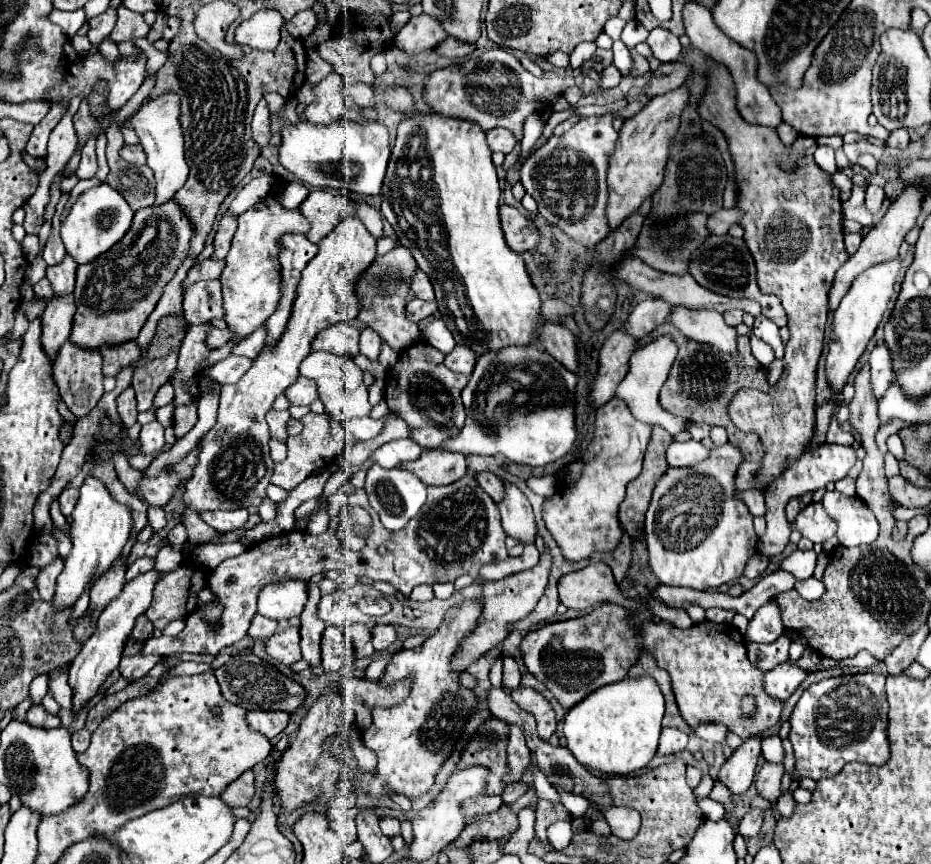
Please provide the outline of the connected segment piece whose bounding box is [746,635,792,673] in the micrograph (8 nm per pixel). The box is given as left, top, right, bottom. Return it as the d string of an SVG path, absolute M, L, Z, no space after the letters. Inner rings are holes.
M782 635L780 639L776 639L774 643L768 645L758 645L758 643L748 643L748 659L752 661L752 665L756 665L760 671L770 671L776 665L788 661L788 649L790 649L790 639L786 635Z

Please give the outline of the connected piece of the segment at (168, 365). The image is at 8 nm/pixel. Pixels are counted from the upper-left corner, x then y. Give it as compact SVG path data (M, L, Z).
M174 349L166 357L160 357L154 361L144 361L136 369L134 379L132 379L132 387L136 389L140 413L150 411L154 407L154 395L170 379L170 373L176 369L176 357L178 357L178 349Z

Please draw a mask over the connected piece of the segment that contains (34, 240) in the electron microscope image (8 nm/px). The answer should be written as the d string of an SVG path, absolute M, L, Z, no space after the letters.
M26 235L22 241L22 251L26 255L26 259L32 263L38 255L38 237L36 235Z

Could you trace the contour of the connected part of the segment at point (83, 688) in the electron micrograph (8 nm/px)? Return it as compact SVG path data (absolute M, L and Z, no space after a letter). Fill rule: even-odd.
M148 571L148 573L144 573L144 575L140 575L140 577L132 579L132 581L128 581L126 587L124 587L124 591L104 607L102 615L98 617L98 625L96 625L94 635L82 645L82 651L70 663L70 687L74 689L74 709L72 709L74 713L78 713L82 709L82 705L90 697L96 695L98 687L104 683L104 677L118 667L124 643L126 643L126 639L132 633L134 621L136 621L138 615L146 613L146 609L148 609L148 605L152 601L154 583L156 583L156 579L160 575L164 575L164 573Z

